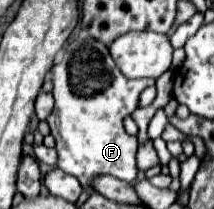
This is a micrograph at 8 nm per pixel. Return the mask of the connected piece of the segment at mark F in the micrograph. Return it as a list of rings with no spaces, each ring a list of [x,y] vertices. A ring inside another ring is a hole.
[[[87,35],[65,43],[65,49],[55,59],[51,73],[55,107],[47,117],[47,123],[57,141],[57,167],[75,175],[87,193],[93,193],[89,181],[99,173],[107,173],[129,183],[135,181],[137,137],[125,131],[123,119],[139,107],[139,95],[145,87],[155,85],[155,81],[127,79],[111,59],[109,47]]]

